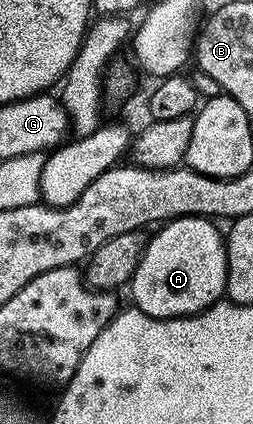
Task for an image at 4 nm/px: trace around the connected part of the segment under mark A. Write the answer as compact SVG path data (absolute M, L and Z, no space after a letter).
M183 216L177 220L161 223L153 236L147 237L144 253L130 281L131 303L155 320L172 320L176 316L194 316L205 312L225 295L226 286L226 240L215 228L211 219L202 216Z

